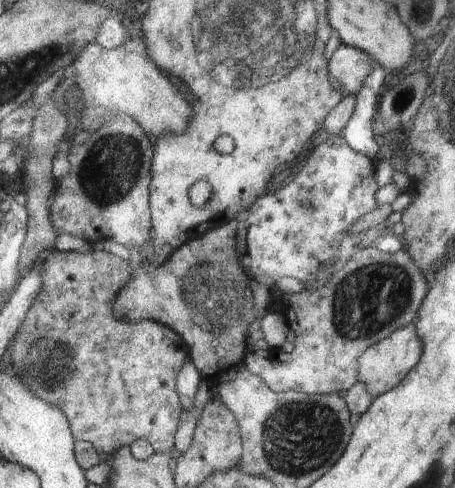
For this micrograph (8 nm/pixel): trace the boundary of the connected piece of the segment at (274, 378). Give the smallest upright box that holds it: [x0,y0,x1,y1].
[243,247,428,395]

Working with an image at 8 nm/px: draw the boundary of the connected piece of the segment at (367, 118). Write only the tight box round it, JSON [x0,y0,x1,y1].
[341,62,386,164]

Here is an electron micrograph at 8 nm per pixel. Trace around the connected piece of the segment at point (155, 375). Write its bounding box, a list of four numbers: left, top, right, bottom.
[8,249,194,461]

